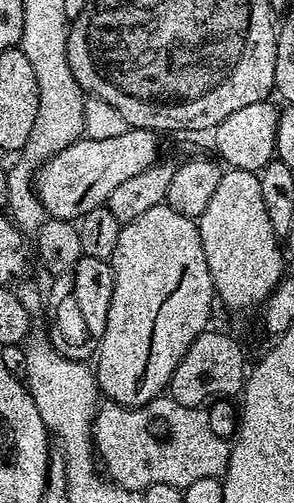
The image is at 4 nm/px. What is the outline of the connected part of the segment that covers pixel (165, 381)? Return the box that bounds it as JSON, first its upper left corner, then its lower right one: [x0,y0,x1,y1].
[94,205,214,407]

